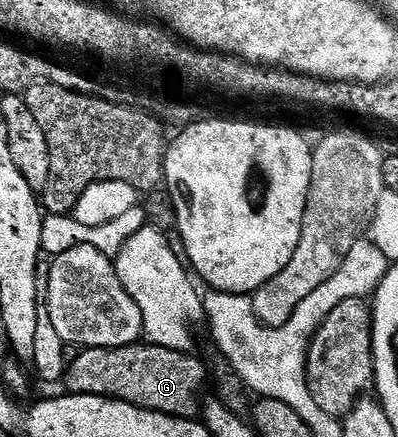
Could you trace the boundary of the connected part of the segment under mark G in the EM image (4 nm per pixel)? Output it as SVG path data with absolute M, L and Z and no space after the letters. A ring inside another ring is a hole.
M148 343L124 345L114 349L81 349L78 357L68 362L63 385L70 394L90 393L96 397L112 397L114 401L126 401L147 411L166 413L172 417L193 419L202 412L203 398L207 393L207 365L192 352L180 353L167 347Z

